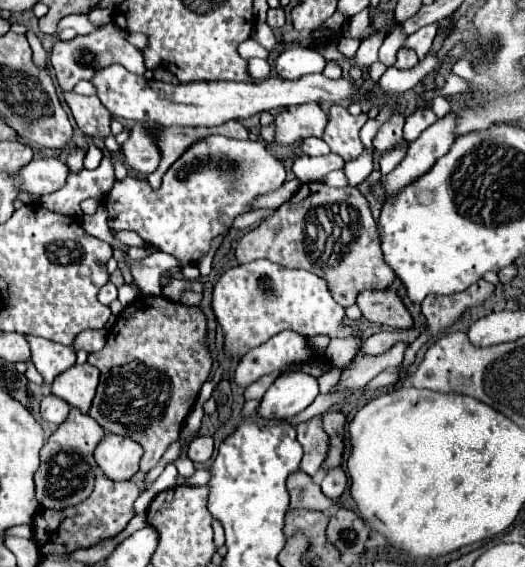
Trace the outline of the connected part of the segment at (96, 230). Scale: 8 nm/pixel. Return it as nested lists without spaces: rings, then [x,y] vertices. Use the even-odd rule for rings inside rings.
[[[103,204],[97,206],[97,212],[93,216],[83,216],[81,218],[81,224],[85,226],[85,232],[95,236],[95,238],[101,238],[105,242],[109,242],[111,246],[121,246],[119,240],[115,240],[109,232],[109,226],[107,226],[107,220],[109,220],[109,212]]]

